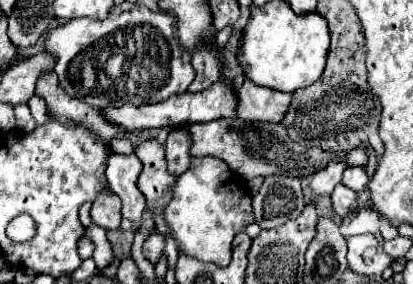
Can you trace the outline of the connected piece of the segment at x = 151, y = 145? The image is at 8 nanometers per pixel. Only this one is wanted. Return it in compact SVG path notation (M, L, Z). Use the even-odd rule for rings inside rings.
M147 139L137 145L135 155L145 165L137 185L141 193L147 197L147 207L155 207L155 231L161 235L169 235L169 229L161 217L161 209L171 199L175 177L167 173L165 149L157 139Z

